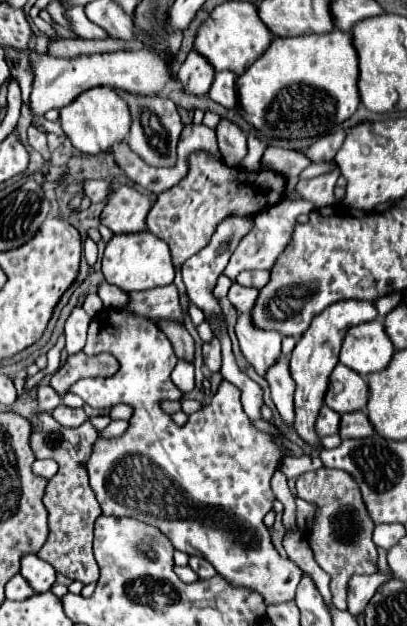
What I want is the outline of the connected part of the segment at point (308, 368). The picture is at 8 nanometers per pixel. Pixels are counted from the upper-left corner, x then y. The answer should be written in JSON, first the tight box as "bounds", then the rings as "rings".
{"bounds":[290,299,378,445],"rings":[[[358,299],[338,301],[330,307],[326,307],[318,317],[314,317],[314,321],[306,329],[306,333],[296,343],[296,347],[292,351],[292,357],[290,357],[290,373],[292,373],[292,379],[296,381],[294,429],[310,445],[318,445],[318,435],[314,431],[314,421],[318,417],[318,411],[320,411],[322,403],[324,403],[324,393],[328,389],[328,377],[330,377],[332,369],[338,363],[338,353],[340,353],[346,329],[350,329],[358,323],[374,321],[376,315],[378,313],[374,309],[374,303],[370,303],[370,301],[358,301]]]}

